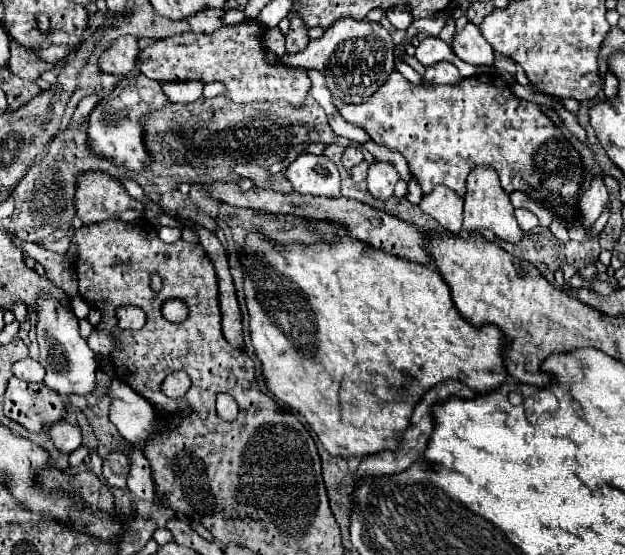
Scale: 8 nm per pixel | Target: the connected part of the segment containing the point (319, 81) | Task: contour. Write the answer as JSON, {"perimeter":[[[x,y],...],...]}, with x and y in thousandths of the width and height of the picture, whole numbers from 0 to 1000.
{"perimeter":[[[494,123],[494,141],[498,141],[498,173],[520,195],[520,202],[530,209],[536,202],[536,191],[530,184],[530,166],[523,162],[523,151],[520,151],[520,137],[510,130],[510,126],[501,126]]]}

